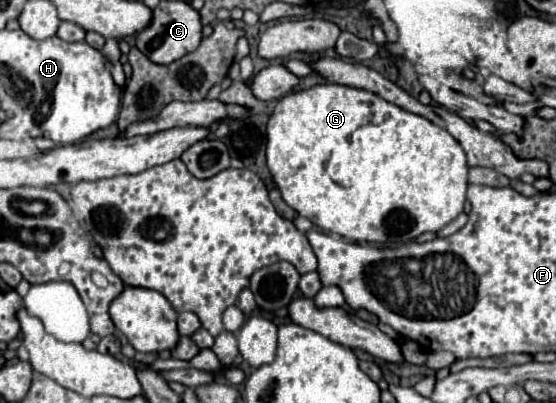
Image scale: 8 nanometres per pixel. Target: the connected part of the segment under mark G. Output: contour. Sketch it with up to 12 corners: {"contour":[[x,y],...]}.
{"contour":[[288,93],[284,201],[368,243],[462,213],[460,143],[376,93]]}

